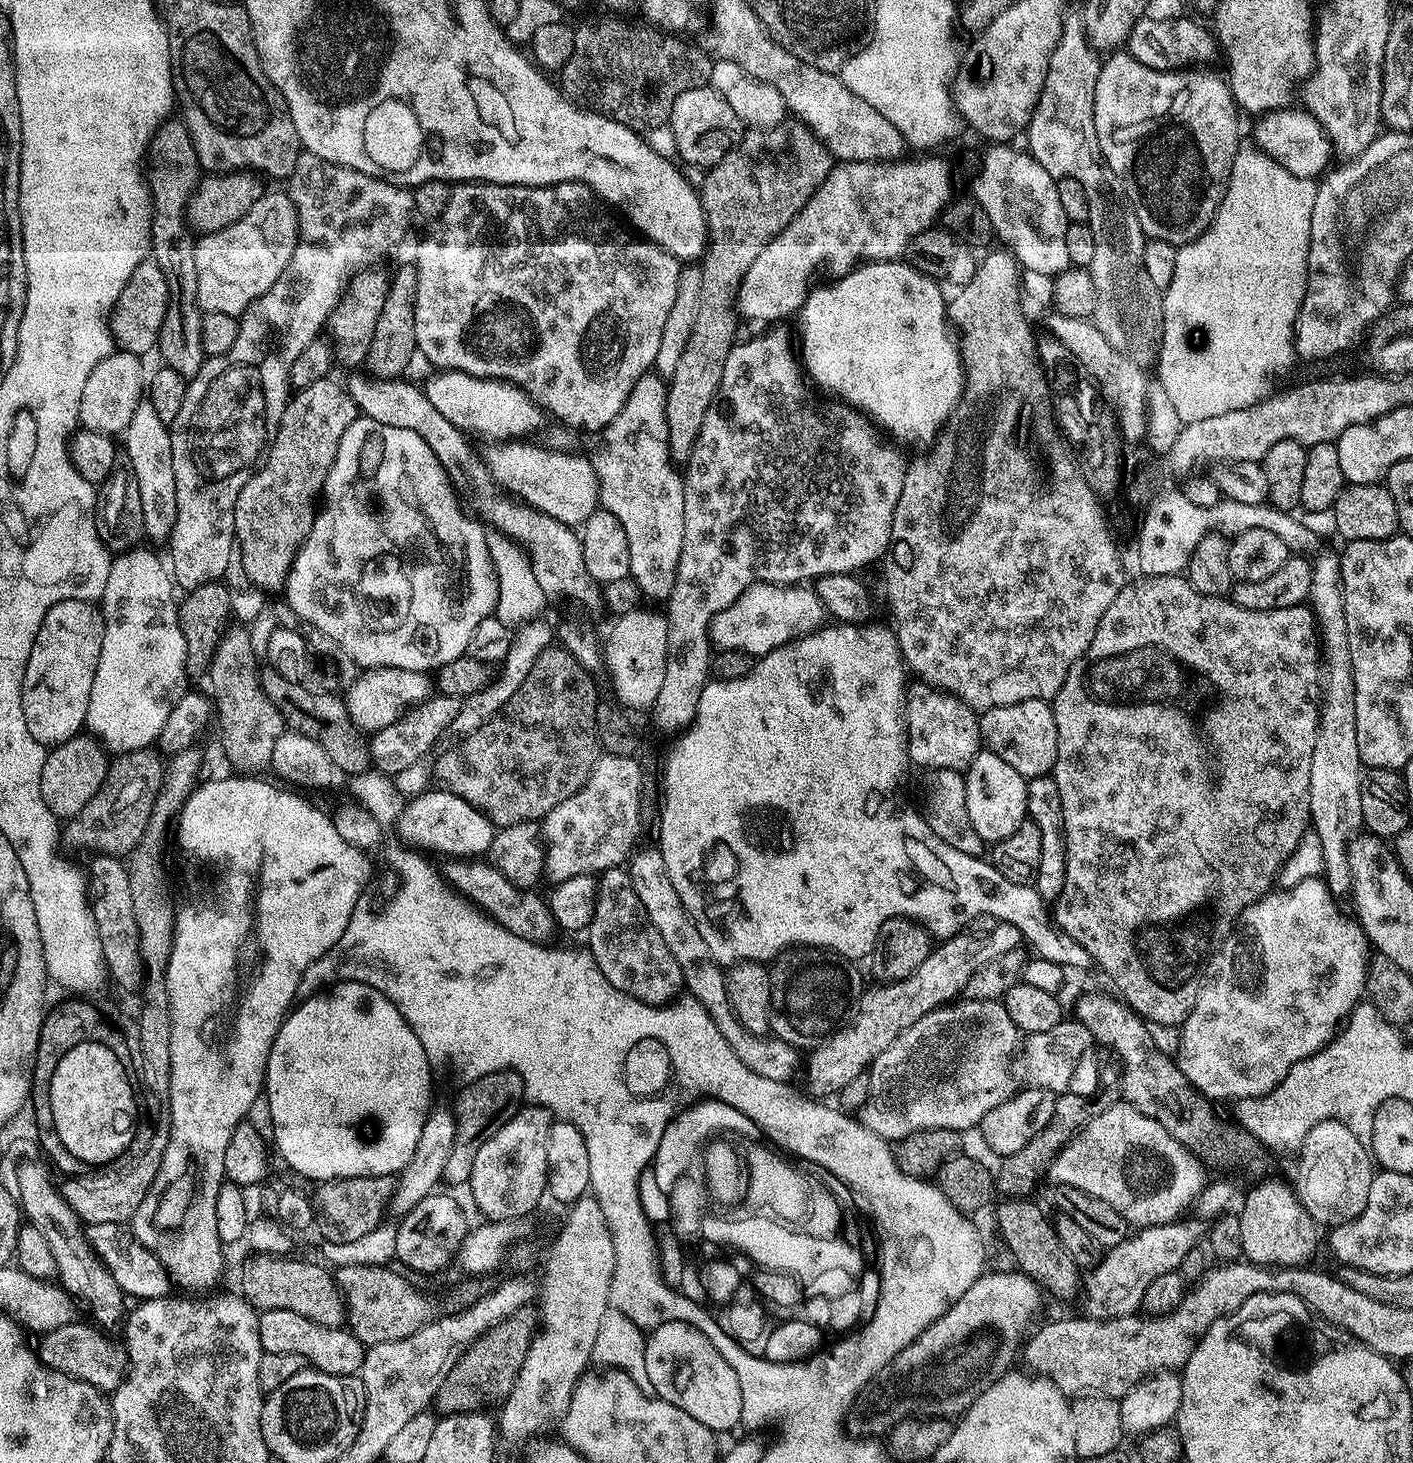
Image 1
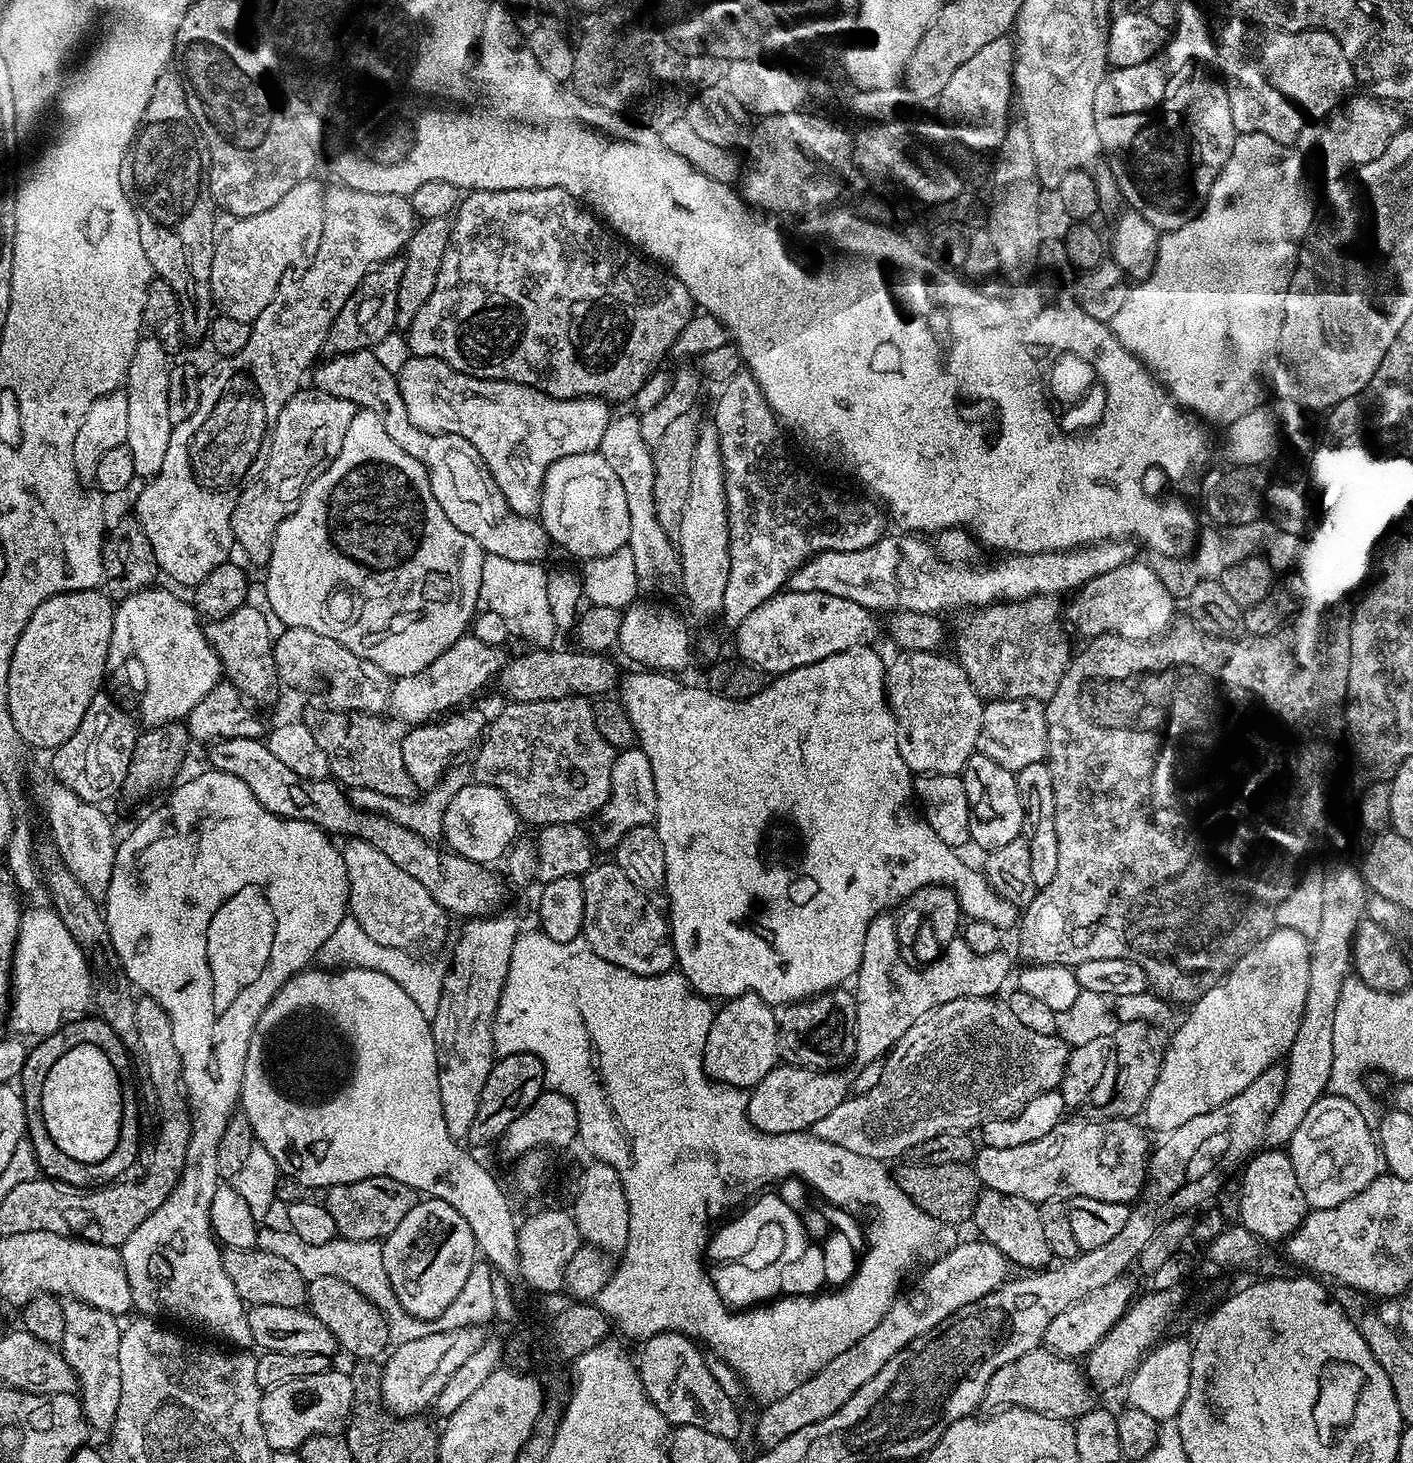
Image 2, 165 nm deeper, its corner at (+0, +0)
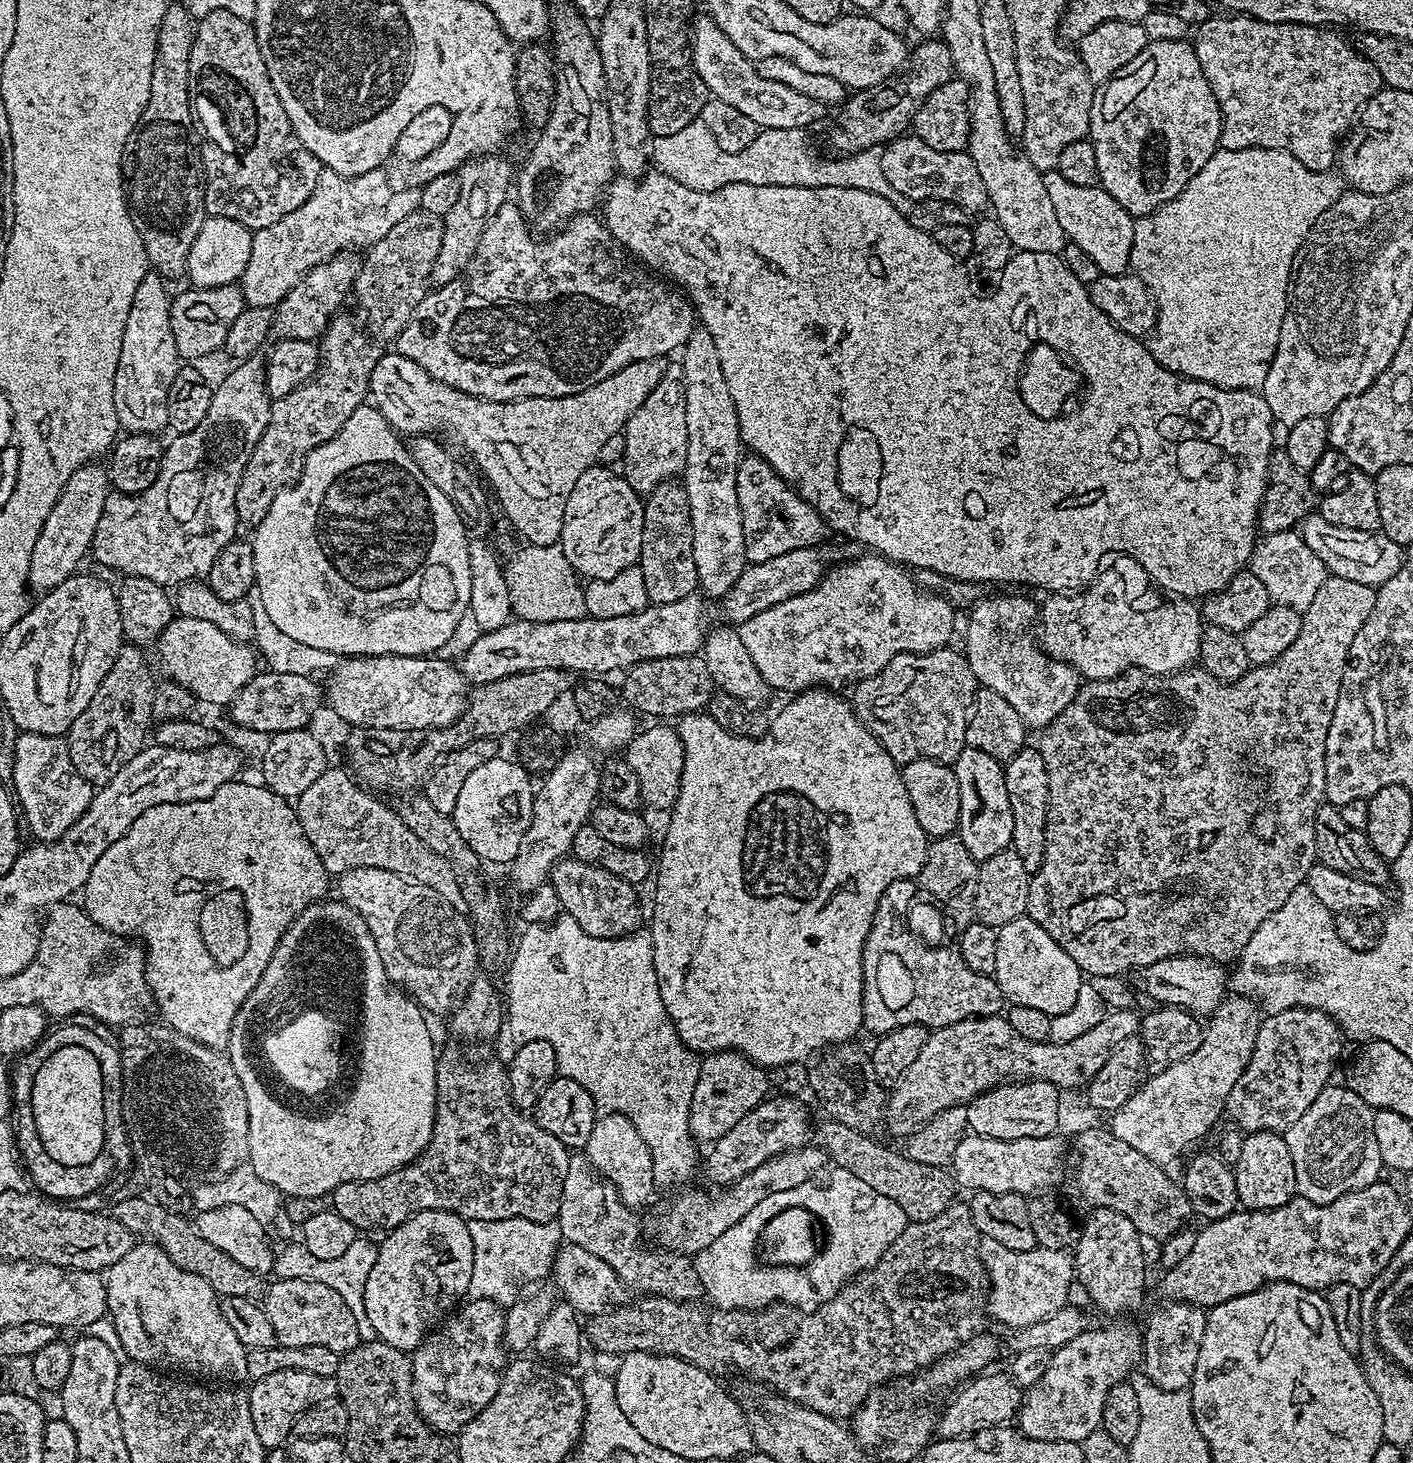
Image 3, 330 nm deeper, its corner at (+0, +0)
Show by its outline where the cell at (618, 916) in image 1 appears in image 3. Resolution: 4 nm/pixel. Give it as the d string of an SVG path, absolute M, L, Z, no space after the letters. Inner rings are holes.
M573 856L561 857L552 867L548 882L558 894L565 915L574 918L590 937L613 939L639 927L637 889L599 865L584 863Z

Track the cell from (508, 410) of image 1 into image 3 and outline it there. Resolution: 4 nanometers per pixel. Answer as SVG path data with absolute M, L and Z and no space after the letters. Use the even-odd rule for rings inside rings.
M389 350L381 355L370 374L368 396L372 407L379 410L382 418L386 418L388 425L397 434L411 438L435 433L435 428L453 432L457 442L472 455L471 463L479 469L482 476L484 471L483 479L491 495L492 492L496 495L505 518L525 536L523 539L527 543L550 546L557 543L562 534L562 518L566 514L566 498L570 498L570 490L574 490L574 485L578 478L582 478L586 469L597 463L602 446L609 437L623 433L634 410L638 410L638 406L646 402L654 386L665 379L664 363L666 360L663 356L630 362L630 366L622 366L622 370L610 374L610 378L602 378L602 382L594 382L594 386L578 390L578 394L490 402L438 382L430 374L426 374L426 370L418 366L418 362L410 362L410 358L406 358L401 352Z

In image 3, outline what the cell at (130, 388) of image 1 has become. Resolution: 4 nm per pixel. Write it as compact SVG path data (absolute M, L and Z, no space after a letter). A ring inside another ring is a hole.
M93 462L84 465L70 474L64 488L59 489L58 502L54 502L54 510L46 514L46 522L42 522L42 530L38 534L38 542L34 542L34 550L30 554L30 570L28 571L28 588L43 594L54 590L66 578L70 578L89 555L94 530L98 530L98 518L102 518L102 506L106 506L106 498L110 494L108 469L103 463Z

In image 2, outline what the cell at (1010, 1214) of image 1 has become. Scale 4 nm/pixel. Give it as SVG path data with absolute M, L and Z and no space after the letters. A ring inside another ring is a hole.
M984 1188L981 1191L978 1202L972 1211L971 1223L976 1224L977 1233L982 1234L983 1239L989 1240L1013 1265L1021 1264L1024 1270L1040 1270L1053 1263L1054 1257L1050 1246L1046 1246L1046 1233L1042 1231L1042 1218L1038 1205L1022 1198L1018 1194L1002 1194L998 1190Z

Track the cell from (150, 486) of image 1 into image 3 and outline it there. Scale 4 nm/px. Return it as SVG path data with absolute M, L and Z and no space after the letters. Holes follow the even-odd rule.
M155 270L149 272L138 282L138 290L134 293L134 302L130 302L130 314L126 317L126 330L122 330L122 354L118 354L118 370L114 370L114 414L118 414L118 422L125 433L147 432L149 434L160 434L168 428L168 399L170 398L170 386L174 378L179 374L182 361L178 350L174 346L174 334L170 330L170 291L166 285L165 277Z

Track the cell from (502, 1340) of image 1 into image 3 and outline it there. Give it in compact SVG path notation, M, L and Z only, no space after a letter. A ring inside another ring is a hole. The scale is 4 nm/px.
M953 1202L942 1214L934 1214L934 1218L909 1222L873 1268L853 1276L840 1292L812 1312L777 1303L755 1310L696 1308L700 1306L692 1302L648 1296L637 1299L637 1304L621 1302L591 1317L586 1324L586 1340L598 1351L615 1358L623 1358L629 1352L653 1352L689 1360L711 1373L723 1364L733 1364L738 1371L749 1372L754 1379L769 1384L773 1393L803 1408L823 1416L848 1418L868 1399L869 1392L884 1386L880 1384L895 1376L919 1373L961 1343L960 1320L985 1307L989 1290L988 1275L980 1260L980 1237L971 1207Z

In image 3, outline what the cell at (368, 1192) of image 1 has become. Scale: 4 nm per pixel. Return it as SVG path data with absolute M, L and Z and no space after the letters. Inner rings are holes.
M448 1048L436 1057L436 1117L432 1137L424 1153L390 1174L369 1180L342 1182L332 1195L332 1211L342 1214L361 1233L387 1234L402 1226L414 1214L442 1210L455 1212L466 1221L518 1218L539 1224L555 1221L560 1215L562 1186L566 1182L569 1149L554 1134L546 1134L527 1111L517 1108L510 1098L505 1061L488 1056L479 1060L476 1052Z

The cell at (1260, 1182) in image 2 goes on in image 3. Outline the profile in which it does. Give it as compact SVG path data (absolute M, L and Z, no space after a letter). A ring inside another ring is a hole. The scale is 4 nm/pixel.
M1279 1132L1247 1133L1234 1171L1241 1209L1254 1212L1274 1210L1278 1206L1286 1206L1286 1202L1297 1195L1294 1158L1290 1158L1290 1146L1286 1146L1284 1137Z

